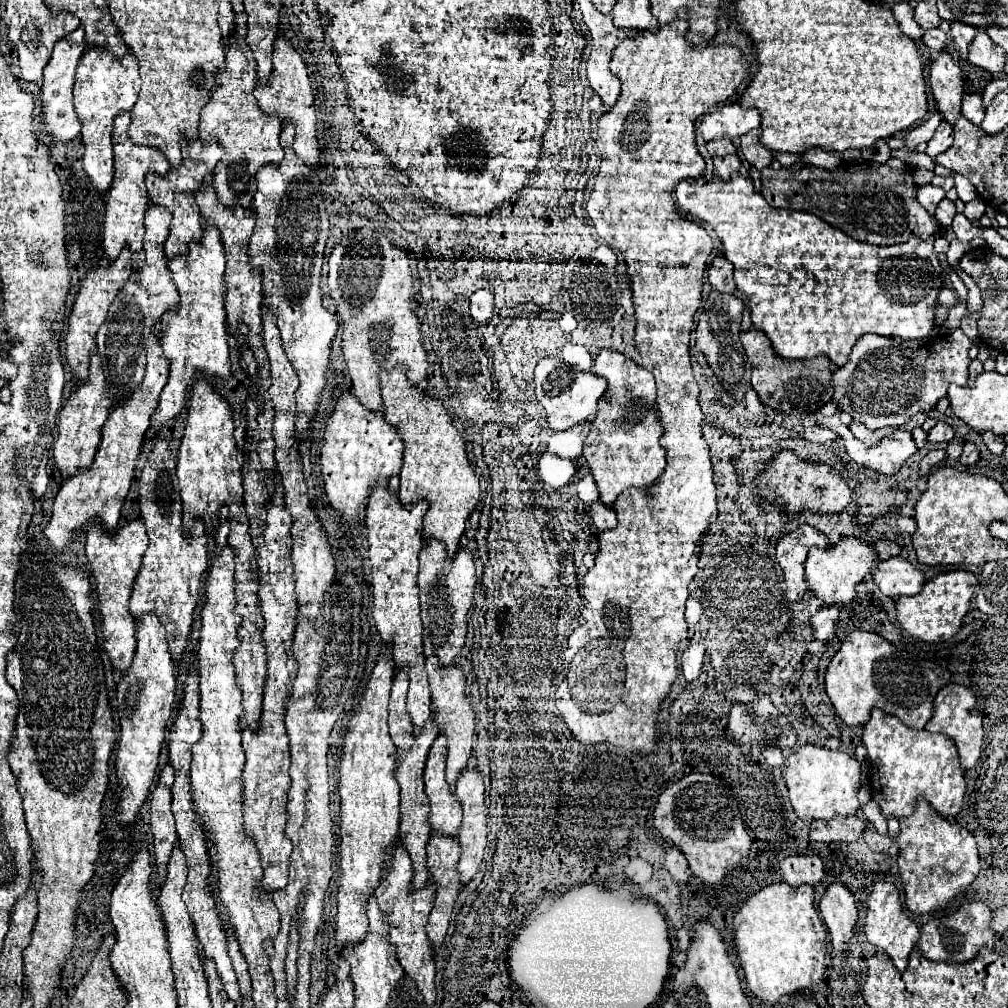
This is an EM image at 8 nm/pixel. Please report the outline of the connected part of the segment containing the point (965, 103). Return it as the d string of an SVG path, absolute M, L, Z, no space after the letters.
M966 93L962 99L962 115L974 125L980 125L984 119L984 105L980 93Z

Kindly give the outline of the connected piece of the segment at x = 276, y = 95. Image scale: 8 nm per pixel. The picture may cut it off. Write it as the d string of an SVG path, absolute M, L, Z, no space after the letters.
M276 35L274 51L272 51L272 73L268 83L258 83L254 89L254 97L262 109L262 113L278 113L282 123L294 121L296 125L296 141L294 151L300 159L308 161L310 167L318 161L318 141L316 141L316 107L314 107L314 91L308 75L308 67L302 55L294 49L294 45L282 35Z

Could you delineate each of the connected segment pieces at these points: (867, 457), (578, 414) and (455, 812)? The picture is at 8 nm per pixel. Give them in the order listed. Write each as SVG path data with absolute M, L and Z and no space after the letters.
M896 429L892 435L884 437L872 447L864 447L864 443L856 441L856 451L852 451L852 461L874 469L886 477L894 475L910 455L918 451L912 435L908 431Z
M544 357L536 365L534 383L536 383L536 399L544 405L548 415L548 425L554 431L566 431L578 423L584 423L590 415L596 413L598 399L608 389L604 377L598 377L594 373L584 373L572 365L566 365L558 357Z
M438 735L428 753L424 783L430 797L430 827L446 835L456 835L462 821L462 805L444 777L446 751L446 735Z

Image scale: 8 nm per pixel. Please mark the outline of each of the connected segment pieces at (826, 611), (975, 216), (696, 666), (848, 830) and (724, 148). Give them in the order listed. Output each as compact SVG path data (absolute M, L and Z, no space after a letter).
M824 605L820 611L812 615L812 627L814 627L814 637L820 641L832 641L834 639L834 625L838 619L840 609L836 605Z
M976 197L974 201L966 203L964 215L966 215L966 217L972 221L972 223L976 223L976 221L980 221L980 217L984 215L984 211L986 211L986 203L984 203L980 197Z
M690 645L684 653L682 653L682 673L686 677L688 683L696 681L700 677L702 671L702 659L704 659L704 647L702 645Z
M834 817L828 821L812 821L812 841L856 841L864 835L864 823L856 817Z
M712 139L708 141L708 153L712 157L724 157L728 153L736 153L736 147L732 145L730 139Z

